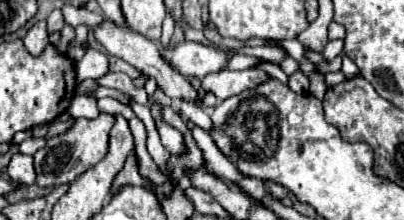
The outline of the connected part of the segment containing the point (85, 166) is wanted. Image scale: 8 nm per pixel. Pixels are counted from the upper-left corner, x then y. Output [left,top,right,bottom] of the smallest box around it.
[35,114,115,188]

